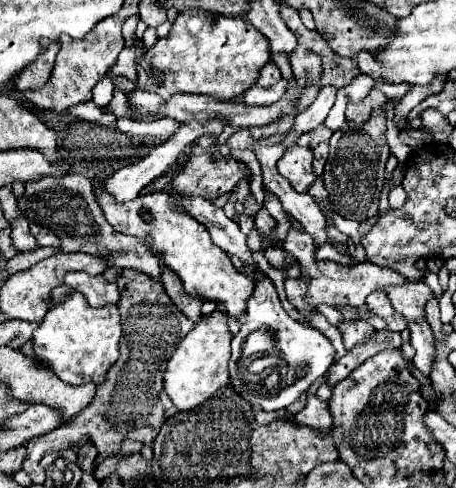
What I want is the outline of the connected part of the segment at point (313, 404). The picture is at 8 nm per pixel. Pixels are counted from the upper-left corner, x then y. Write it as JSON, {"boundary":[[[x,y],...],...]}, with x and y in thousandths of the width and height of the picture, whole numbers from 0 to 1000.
{"boundary":[[[678,809],[669,838],[656,842],[643,859],[647,859],[647,867],[678,871],[678,875],[704,879],[704,883],[721,883],[726,867],[730,867],[717,822],[704,822],[695,809]]]}

